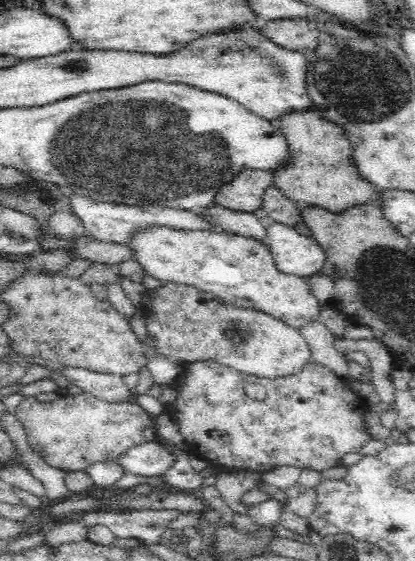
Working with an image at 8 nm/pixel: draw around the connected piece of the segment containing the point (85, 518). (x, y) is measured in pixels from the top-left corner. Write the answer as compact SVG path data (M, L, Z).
M132 510L126 513L84 513L76 519L87 528L106 525L115 537L120 539L138 539L145 545L161 544L160 537L180 515L194 512Z

